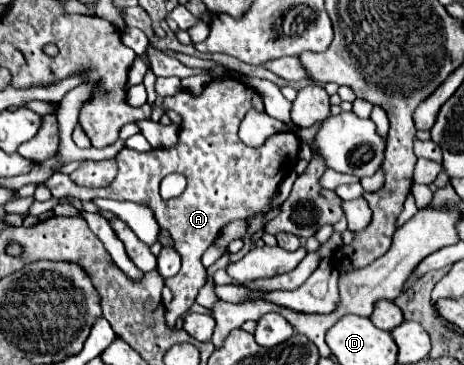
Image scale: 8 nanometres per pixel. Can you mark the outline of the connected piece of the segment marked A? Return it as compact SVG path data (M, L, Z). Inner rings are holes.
M217 78L207 84L199 96L187 90L175 96L167 96L161 104L163 110L173 110L183 118L179 142L173 148L155 148L149 152L137 152L131 148L121 150L117 156L119 174L107 188L77 186L67 174L61 172L55 172L49 180L45 180L45 186L57 200L65 196L73 196L77 200L113 198L139 202L155 210L159 224L169 228L173 248L181 256L179 273L165 280L165 285L173 295L171 303L165 306L165 319L170 327L174 327L177 320L191 308L201 286L207 282L207 270L201 264L205 250L215 242L219 232L229 222L267 212L269 200L273 198L279 182L297 162L299 138L293 132L279 132L259 148L249 148L239 140L239 124L243 116L253 108L253 100L255 110L261 112L261 96L235 78ZM171 172L181 172L187 178L187 188L181 196L163 202L159 196L159 184Z

